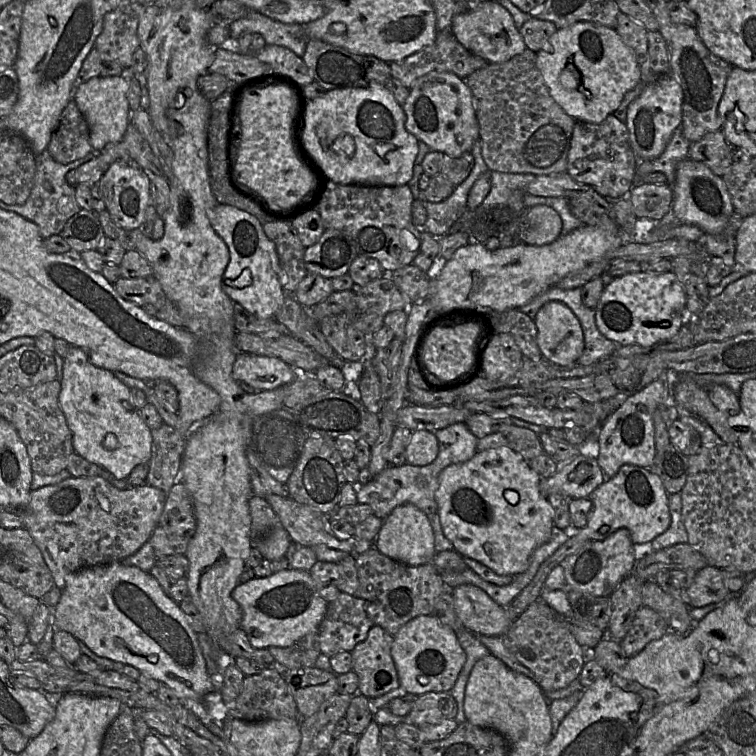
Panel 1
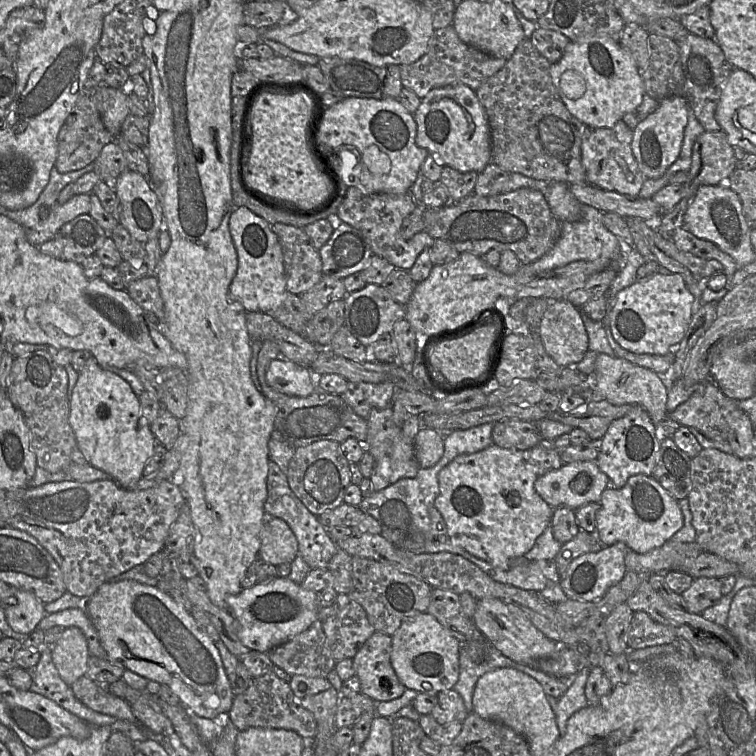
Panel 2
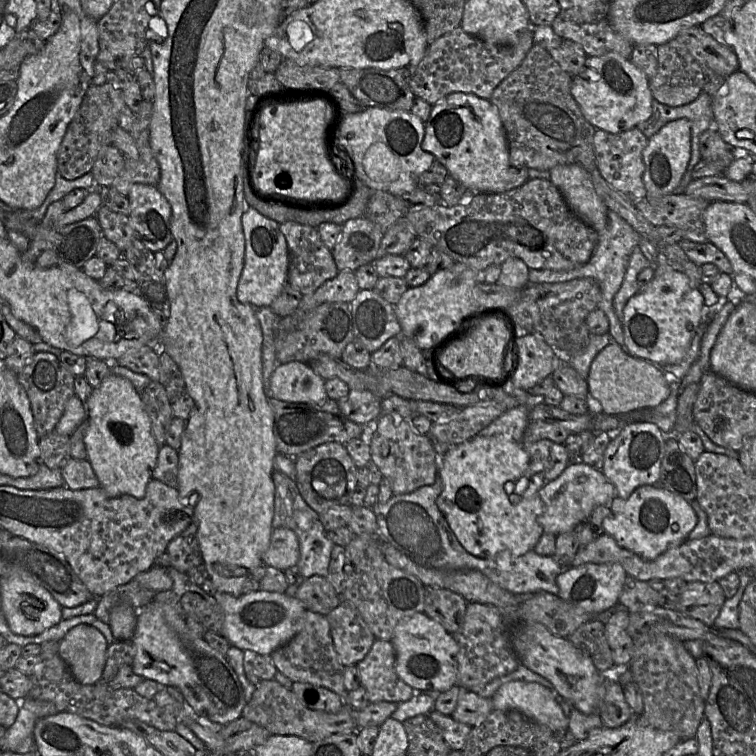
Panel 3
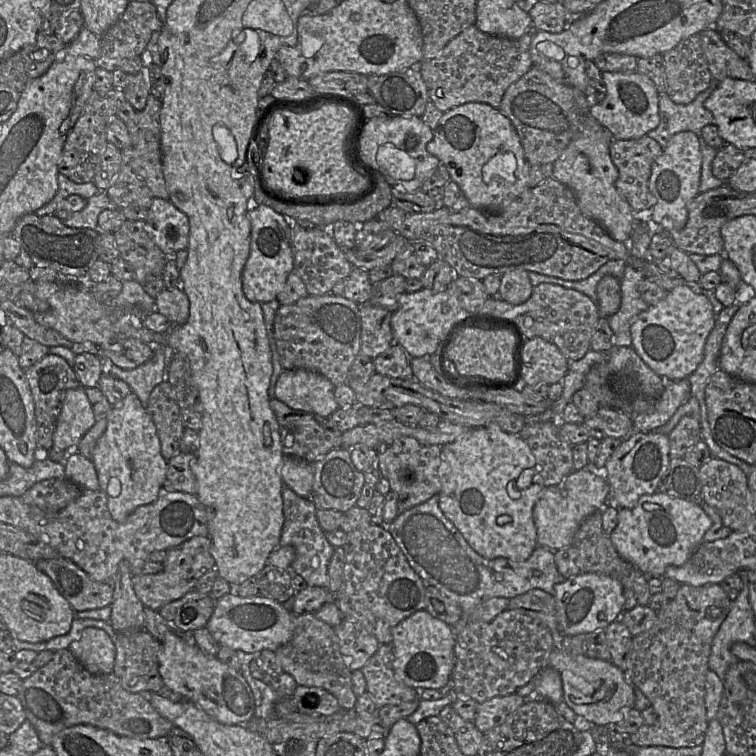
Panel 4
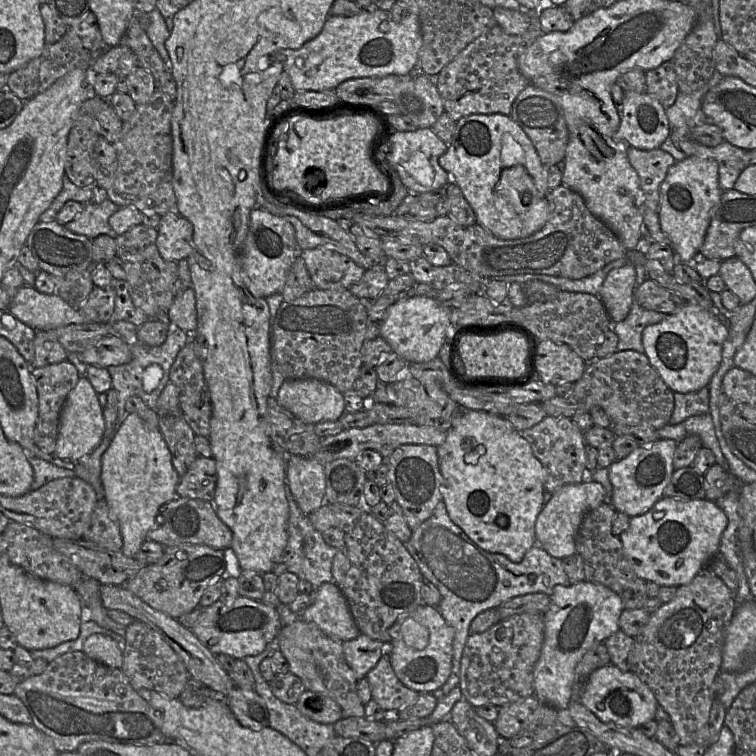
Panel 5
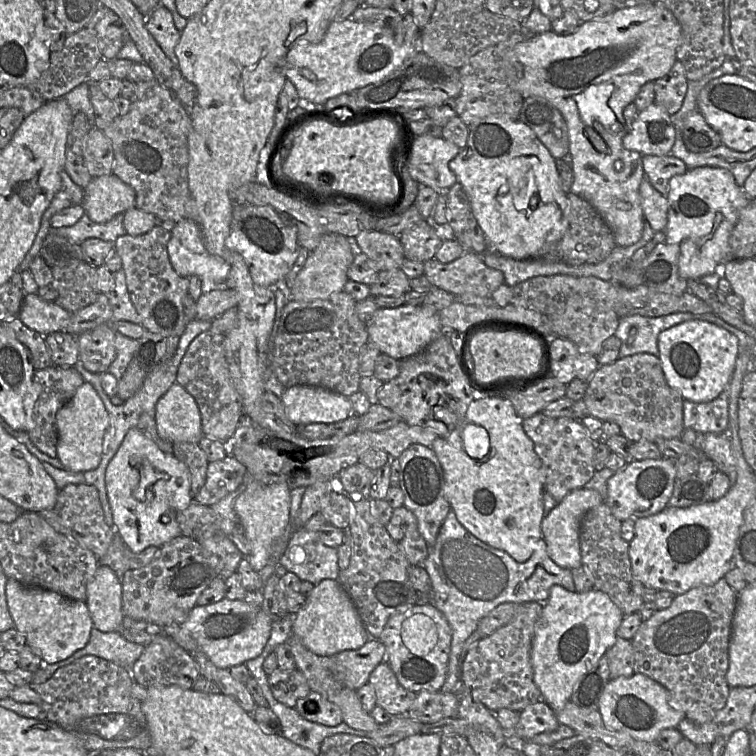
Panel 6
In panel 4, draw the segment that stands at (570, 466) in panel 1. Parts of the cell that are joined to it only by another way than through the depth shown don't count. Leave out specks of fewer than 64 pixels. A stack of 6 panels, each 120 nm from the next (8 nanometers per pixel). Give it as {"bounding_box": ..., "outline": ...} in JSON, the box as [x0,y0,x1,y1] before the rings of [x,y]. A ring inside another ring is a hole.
{"bounding_box":[533,468,611,551],"outline":[[[587,468],[573,470],[557,485],[545,487],[533,509],[538,545],[556,551],[570,546],[582,521],[606,505],[611,488],[606,478]]]}

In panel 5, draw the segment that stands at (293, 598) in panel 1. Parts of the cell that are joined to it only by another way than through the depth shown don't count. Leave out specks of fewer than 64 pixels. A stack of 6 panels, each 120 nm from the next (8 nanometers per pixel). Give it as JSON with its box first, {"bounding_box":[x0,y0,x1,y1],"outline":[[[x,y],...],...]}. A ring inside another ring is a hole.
{"bounding_box":[191,596,282,659],"outline":[[[238,596],[233,600],[220,598],[212,605],[203,608],[191,630],[196,637],[213,653],[223,653],[235,659],[255,656],[264,651],[282,628],[276,607],[262,600]]]}

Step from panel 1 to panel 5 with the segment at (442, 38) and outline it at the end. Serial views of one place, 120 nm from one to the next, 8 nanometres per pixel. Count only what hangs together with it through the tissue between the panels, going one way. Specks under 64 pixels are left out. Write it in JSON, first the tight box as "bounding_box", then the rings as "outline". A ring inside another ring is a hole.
{"bounding_box":[434,23,541,122],"outline":[[[537,23],[521,35],[505,33],[498,25],[470,43],[446,65],[434,81],[443,101],[444,112],[456,122],[471,114],[509,115],[518,94],[529,84],[518,69],[518,57],[541,36]]]}

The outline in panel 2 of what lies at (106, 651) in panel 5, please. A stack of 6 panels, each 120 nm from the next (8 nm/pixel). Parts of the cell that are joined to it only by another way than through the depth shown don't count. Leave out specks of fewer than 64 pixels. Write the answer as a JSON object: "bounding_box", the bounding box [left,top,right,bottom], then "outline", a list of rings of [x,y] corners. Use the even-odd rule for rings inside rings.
{"bounding_box":[51,629,90,685],"outline":[[[64,629],[52,646],[51,654],[53,663],[66,684],[72,685],[86,675],[90,653],[81,629]]]}

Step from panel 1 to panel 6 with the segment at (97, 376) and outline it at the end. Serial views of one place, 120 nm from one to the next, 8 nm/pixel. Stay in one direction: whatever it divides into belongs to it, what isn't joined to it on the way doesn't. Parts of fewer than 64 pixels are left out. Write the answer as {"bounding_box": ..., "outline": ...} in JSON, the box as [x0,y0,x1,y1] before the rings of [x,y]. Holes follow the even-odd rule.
{"bounding_box":[105,427,194,553],"outline":[[[138,427],[131,428],[128,431],[118,451],[110,460],[106,468],[105,483],[114,520],[113,527],[131,551],[140,553],[149,546],[162,547],[175,537],[182,535],[176,514],[187,509],[194,501],[194,495],[191,492],[190,472],[187,466],[173,453],[162,451]],[[138,486],[145,489],[145,499],[142,501],[137,500],[134,496]],[[166,514],[170,514],[171,521],[163,523],[162,517]]]}

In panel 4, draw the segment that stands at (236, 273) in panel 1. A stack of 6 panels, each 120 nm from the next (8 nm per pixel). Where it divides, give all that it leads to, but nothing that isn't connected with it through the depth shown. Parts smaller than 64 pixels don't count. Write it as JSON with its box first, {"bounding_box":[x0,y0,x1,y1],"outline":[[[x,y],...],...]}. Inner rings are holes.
{"bounding_box":[242,205,294,303],"outline":[[[250,205],[250,253],[242,272],[242,288],[252,302],[265,303],[277,298],[294,270],[292,249],[293,222],[271,207]]]}

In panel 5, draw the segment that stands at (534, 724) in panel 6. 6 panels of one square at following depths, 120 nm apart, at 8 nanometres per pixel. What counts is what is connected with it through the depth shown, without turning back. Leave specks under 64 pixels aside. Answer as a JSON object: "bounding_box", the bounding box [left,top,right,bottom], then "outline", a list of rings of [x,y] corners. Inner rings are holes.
{"bounding_box":[493,695,540,738],"outline":[[[535,695],[528,696],[513,703],[498,706],[498,716],[493,725],[502,738],[512,738],[517,735],[534,710],[540,705]]]}

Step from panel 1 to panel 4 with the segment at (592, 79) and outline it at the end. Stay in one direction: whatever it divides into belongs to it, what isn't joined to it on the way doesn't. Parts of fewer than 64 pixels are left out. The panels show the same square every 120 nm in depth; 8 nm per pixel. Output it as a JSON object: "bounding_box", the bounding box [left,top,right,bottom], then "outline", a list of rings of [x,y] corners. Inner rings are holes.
{"bounding_box":[589,71,659,139],"outline":[[[637,71],[602,72],[602,79],[605,92],[600,101],[591,104],[589,111],[598,123],[611,132],[614,139],[638,139],[659,125],[659,92],[648,77]]]}

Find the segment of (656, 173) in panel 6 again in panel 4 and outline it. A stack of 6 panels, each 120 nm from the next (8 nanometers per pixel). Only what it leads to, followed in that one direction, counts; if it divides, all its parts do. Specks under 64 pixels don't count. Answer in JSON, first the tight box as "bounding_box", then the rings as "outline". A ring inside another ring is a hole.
{"bounding_box":[609,135,663,211],"outline":[[[648,135],[630,140],[613,138],[609,150],[611,160],[619,172],[616,187],[620,194],[633,211],[652,208],[656,203],[656,199],[649,190],[649,179],[654,161],[663,152],[661,145]]]}

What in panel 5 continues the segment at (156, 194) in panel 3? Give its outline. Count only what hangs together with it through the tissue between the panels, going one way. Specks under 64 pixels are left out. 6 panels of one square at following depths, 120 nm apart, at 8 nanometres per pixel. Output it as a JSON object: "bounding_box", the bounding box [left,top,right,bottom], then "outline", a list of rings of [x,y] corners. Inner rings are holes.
{"bounding_box":[156,214,195,262],"outline":[[[180,214],[163,215],[157,231],[156,245],[165,260],[178,262],[187,259],[195,251],[193,225]]]}

